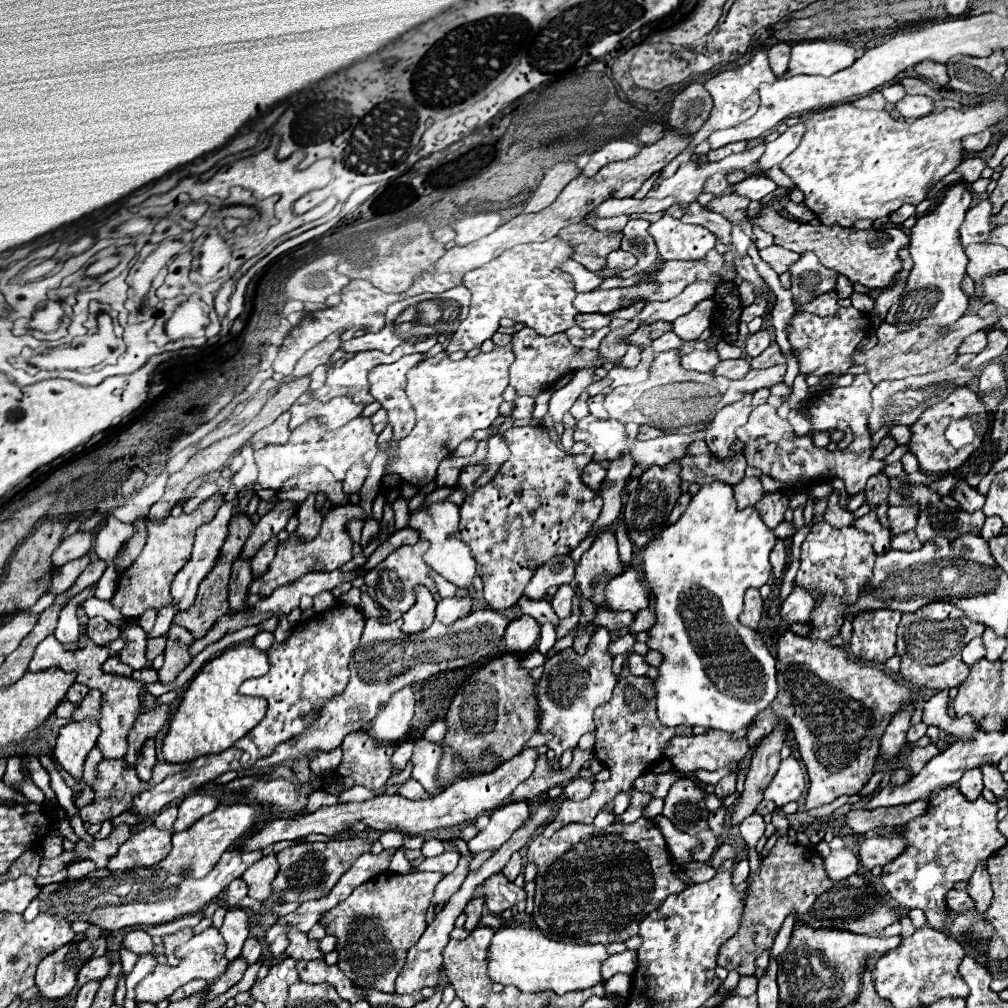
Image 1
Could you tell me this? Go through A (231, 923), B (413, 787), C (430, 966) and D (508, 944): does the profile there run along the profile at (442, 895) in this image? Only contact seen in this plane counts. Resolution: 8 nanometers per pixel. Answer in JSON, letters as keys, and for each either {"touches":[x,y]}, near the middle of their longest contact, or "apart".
{"A":"apart","B":"apart","C":{"touches":[456,890]},"D":"apart"}

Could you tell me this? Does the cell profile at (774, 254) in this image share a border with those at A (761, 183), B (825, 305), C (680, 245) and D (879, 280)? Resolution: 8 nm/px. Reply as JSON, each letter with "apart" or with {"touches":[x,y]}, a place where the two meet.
{"A":"apart","B":"apart","C":"apart","D":{"touches":[787,248]}}

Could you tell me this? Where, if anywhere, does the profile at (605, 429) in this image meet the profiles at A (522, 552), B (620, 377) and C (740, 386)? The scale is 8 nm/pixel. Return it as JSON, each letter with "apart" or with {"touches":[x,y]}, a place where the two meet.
{"A":{"touches":[592,451]},"B":"apart","C":{"touches":[617,419]}}

